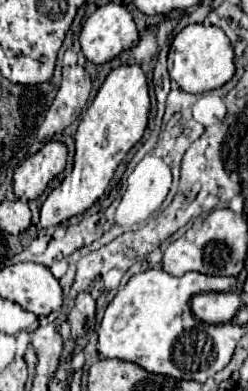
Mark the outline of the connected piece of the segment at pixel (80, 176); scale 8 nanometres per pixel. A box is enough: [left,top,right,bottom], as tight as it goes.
[40,66,151,226]

